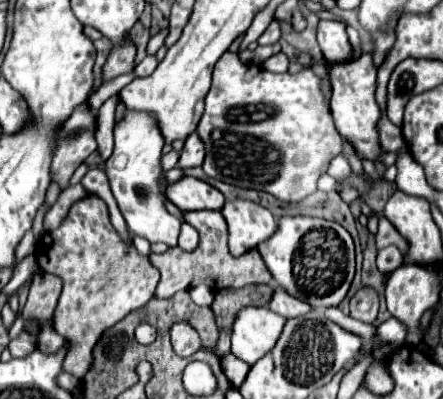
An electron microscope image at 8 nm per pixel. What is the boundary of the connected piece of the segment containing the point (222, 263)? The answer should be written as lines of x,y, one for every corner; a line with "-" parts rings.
202,210
202,212
184,212
184,218
190,226
200,230
200,246
194,252
184,252
180,248
170,248
164,254
150,254
150,264
160,272
160,284
156,290
158,298
170,298
175,293
187,290
196,284
206,284
212,290
224,290
224,288
244,288
248,284
268,284
272,280
272,274
262,262
262,256
258,250
250,250
250,254
244,254
242,258
232,258
228,254
228,226
222,216
222,212
216,210

